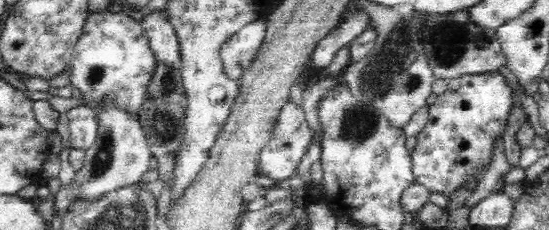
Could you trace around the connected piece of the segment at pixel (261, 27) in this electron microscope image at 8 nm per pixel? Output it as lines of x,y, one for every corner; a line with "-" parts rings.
261,20
243,26
222,43
218,51
223,73
232,81
240,82
261,49
266,35
266,24

